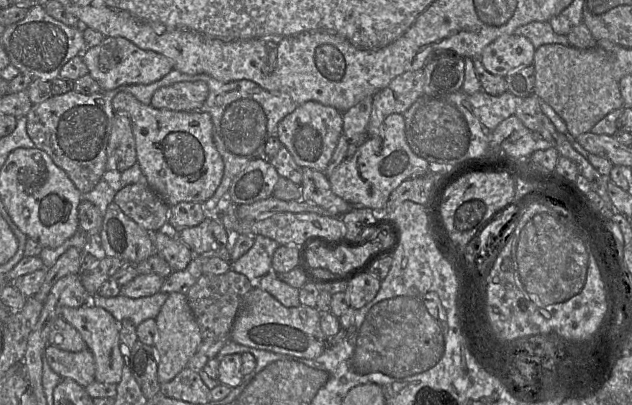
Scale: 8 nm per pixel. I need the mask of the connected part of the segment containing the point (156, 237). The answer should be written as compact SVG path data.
M160 230L152 234L155 252L171 267L172 271L182 271L195 256L176 234Z

